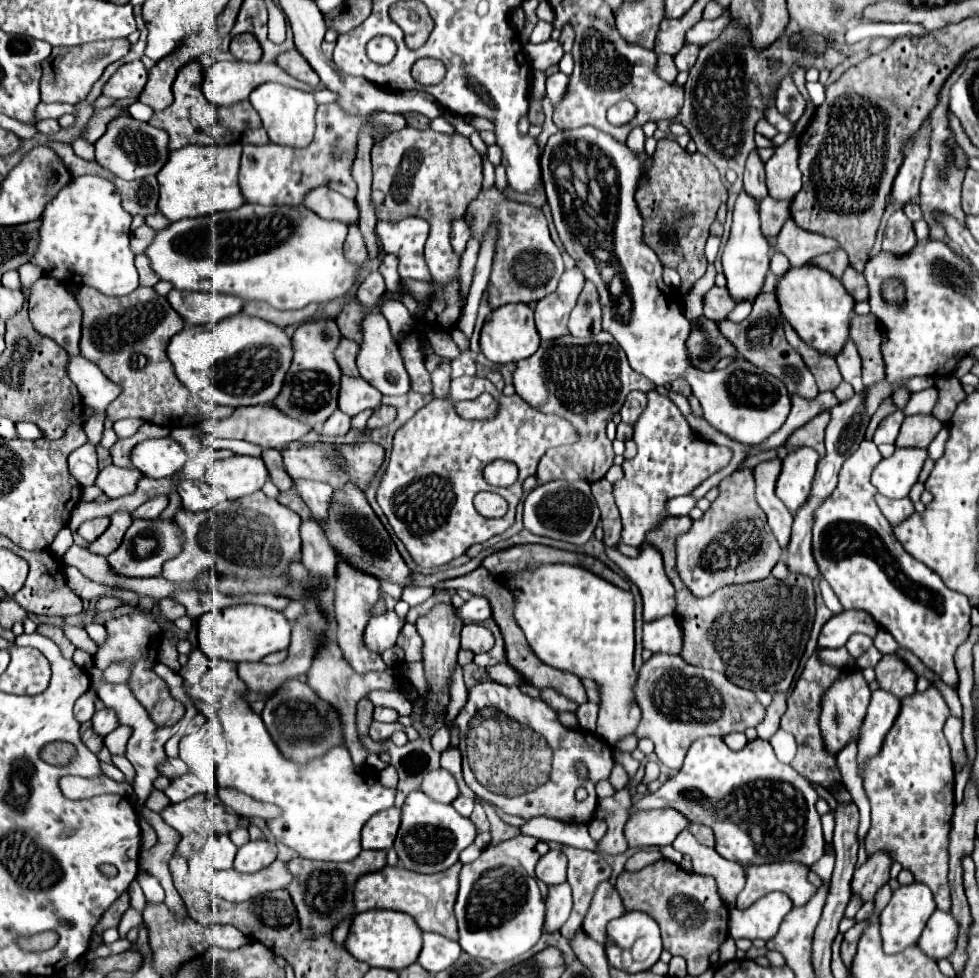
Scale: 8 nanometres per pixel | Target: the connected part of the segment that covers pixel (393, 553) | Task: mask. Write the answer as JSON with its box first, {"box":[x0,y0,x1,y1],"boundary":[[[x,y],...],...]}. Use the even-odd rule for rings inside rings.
{"box":[322,483,412,587],"boundary":[[[346,483],[342,489],[334,491],[332,501],[330,501],[328,519],[324,521],[322,531],[340,561],[344,561],[350,567],[354,567],[362,573],[368,573],[380,581],[390,581],[390,583],[396,583],[402,587],[412,585],[412,571],[408,569],[402,555],[398,553],[390,533],[384,529],[380,519],[368,505],[364,493],[354,483]]]}

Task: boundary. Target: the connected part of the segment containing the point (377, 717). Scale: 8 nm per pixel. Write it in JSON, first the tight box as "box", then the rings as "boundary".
{"box":[374,707,398,723],"boundary":[[[376,707],[374,709],[374,721],[384,721],[384,723],[392,723],[398,719],[398,713],[394,709],[388,707]]]}

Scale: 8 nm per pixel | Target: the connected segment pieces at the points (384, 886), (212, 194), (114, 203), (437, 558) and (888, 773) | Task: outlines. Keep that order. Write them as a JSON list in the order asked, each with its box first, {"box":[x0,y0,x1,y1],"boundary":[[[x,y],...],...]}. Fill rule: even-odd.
[{"box":[332,861,462,947],"boundary":[[[458,861],[444,873],[420,875],[420,873],[412,873],[404,867],[386,865],[384,869],[370,873],[368,877],[360,877],[360,881],[354,888],[354,915],[342,921],[336,928],[336,933],[332,933],[334,943],[344,947],[352,919],[360,911],[368,911],[368,909],[392,909],[392,911],[408,913],[416,919],[416,923],[420,925],[422,931],[432,931],[432,933],[440,933],[448,939],[458,939],[458,929],[456,929],[456,919],[454,919],[454,901],[456,901],[456,893],[458,893],[460,869],[462,869],[462,863]]]},{"box":[158,143,244,219],"boundary":[[[240,143],[230,145],[188,145],[188,161],[168,161],[158,173],[160,201],[158,209],[170,219],[202,217],[216,211],[232,211],[244,205],[244,195],[238,185],[240,171]]]},{"box":[32,175,140,295],"boundary":[[[96,175],[72,177],[42,213],[40,245],[32,263],[60,281],[86,283],[104,295],[128,295],[140,285],[130,249],[130,223],[132,217],[122,209],[120,191],[112,181]]]},{"box":[376,375,578,567],"boundary":[[[476,375],[460,377],[452,381],[446,399],[432,399],[396,431],[390,461],[380,479],[376,499],[412,559],[420,567],[440,567],[464,555],[474,543],[484,543],[490,537],[504,533],[514,523],[516,507],[524,493],[522,483],[536,473],[540,457],[550,447],[574,441],[578,441],[578,433],[566,419],[532,409],[516,393],[506,397],[488,379]],[[476,391],[494,393],[502,405],[498,417],[492,421],[460,419],[454,405],[472,399]],[[494,459],[508,459],[518,465],[520,477],[510,489],[494,489],[484,483],[482,469]],[[480,491],[500,491],[508,501],[508,513],[498,519],[480,515],[472,503]]]},{"box":[864,687,954,911],"boundary":[[[936,687],[902,699],[900,713],[894,721],[894,727],[884,739],[880,757],[872,757],[872,761],[868,761],[868,773],[864,773],[864,789],[872,805],[872,827],[864,839],[868,857],[872,857],[878,851],[886,851],[892,861],[912,871],[916,881],[924,881],[932,889],[934,901],[942,911],[950,911],[948,843],[954,813],[954,765],[950,757],[950,745],[942,731],[948,715],[950,711]]]}]

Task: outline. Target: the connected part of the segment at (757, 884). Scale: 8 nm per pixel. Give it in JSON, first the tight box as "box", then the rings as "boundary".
{"box":[736,863,816,909],"boundary":[[[800,863],[750,865],[746,867],[746,887],[738,893],[736,907],[748,909],[756,899],[772,891],[786,893],[794,907],[802,907],[816,891],[814,885],[806,879],[808,871],[810,869]]]}

